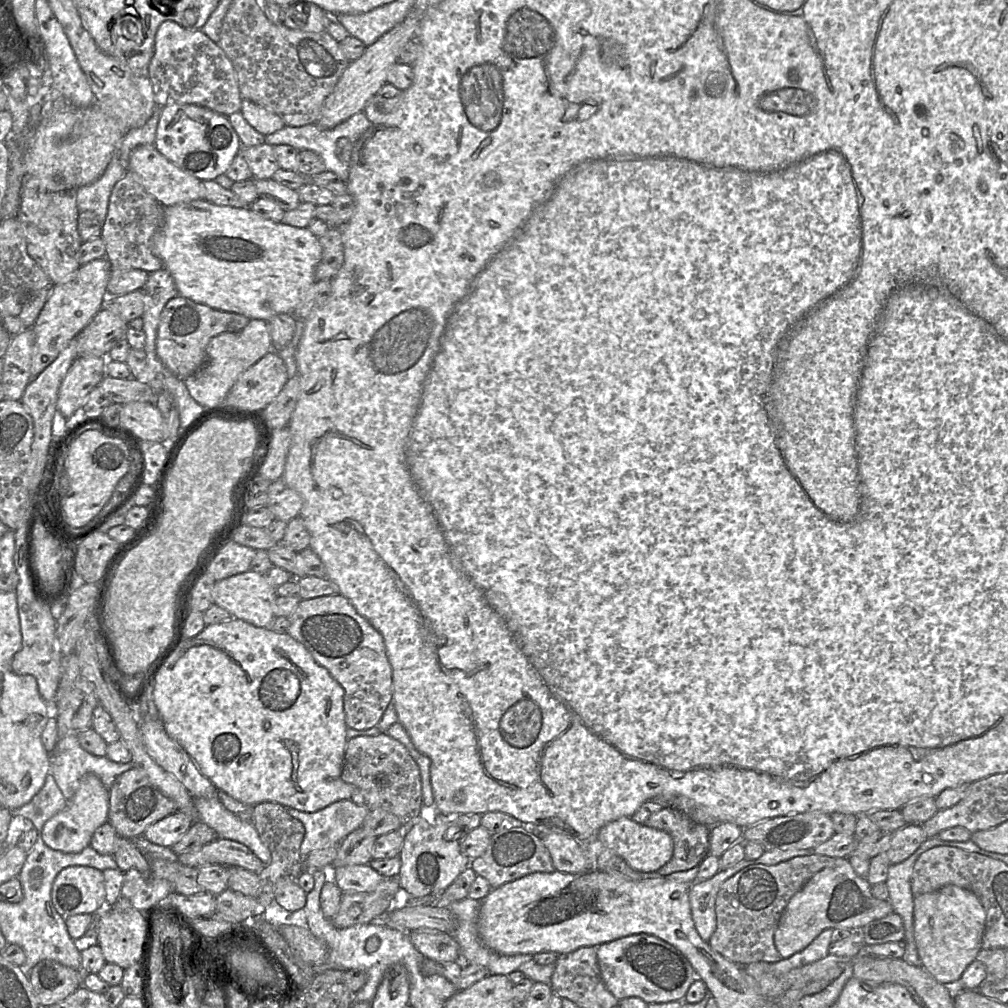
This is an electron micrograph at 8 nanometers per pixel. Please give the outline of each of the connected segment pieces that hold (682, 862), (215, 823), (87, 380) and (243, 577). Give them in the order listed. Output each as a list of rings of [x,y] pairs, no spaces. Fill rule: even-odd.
[[[664,807],[662,810],[650,815],[648,819],[641,824],[663,830],[667,832],[673,840],[672,858],[657,871],[662,876],[698,867],[700,863],[710,855],[710,827],[691,820],[688,815],[677,809]]]
[[[218,797],[194,798],[200,820],[213,828],[219,838],[226,838],[243,843],[251,849],[265,866],[272,859],[271,852],[261,840],[252,822],[240,819],[229,811]]]
[[[78,357],[63,378],[56,408],[66,419],[81,408],[89,393],[105,376],[107,357]]]
[[[247,571],[216,581],[213,588],[213,603],[228,611],[233,618],[243,620],[256,627],[269,627],[275,616],[276,588],[270,585],[263,574]]]

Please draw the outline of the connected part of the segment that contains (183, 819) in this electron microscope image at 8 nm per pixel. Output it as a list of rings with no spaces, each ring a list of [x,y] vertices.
[[[176,811],[148,826],[143,836],[154,844],[172,847],[192,824],[187,814]]]

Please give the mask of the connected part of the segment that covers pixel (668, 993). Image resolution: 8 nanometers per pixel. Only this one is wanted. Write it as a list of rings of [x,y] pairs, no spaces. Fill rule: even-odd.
[[[645,933],[601,944],[597,947],[597,959],[607,989],[618,1000],[639,997],[647,1004],[684,1001],[689,987],[698,978],[690,962],[678,949]]]

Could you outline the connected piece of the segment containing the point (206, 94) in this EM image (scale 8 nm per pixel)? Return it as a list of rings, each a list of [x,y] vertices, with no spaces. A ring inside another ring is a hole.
[[[163,22],[155,36],[155,52],[148,66],[157,107],[177,104],[191,104],[211,109],[229,116],[241,109],[242,97],[239,91],[235,69],[225,52],[202,31],[189,31],[175,22]]]

